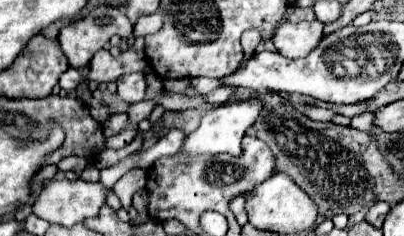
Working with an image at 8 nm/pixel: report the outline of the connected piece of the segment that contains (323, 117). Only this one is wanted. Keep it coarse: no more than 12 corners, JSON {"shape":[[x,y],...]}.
{"shape":[[312,107],[305,113],[311,120],[330,121],[335,111]]}

